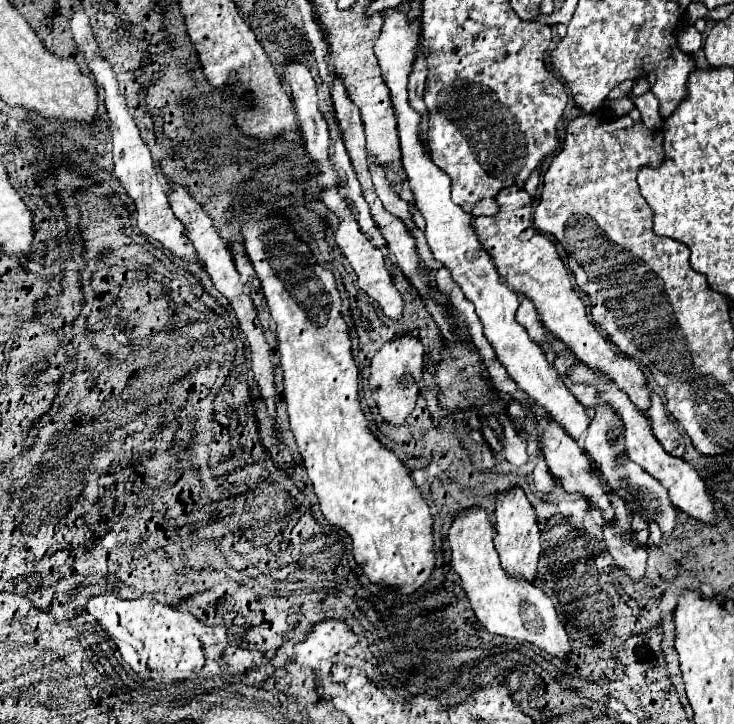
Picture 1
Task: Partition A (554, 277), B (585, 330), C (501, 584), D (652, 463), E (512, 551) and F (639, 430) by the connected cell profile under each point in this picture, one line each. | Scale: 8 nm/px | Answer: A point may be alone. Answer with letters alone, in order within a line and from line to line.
A B
C
D F
E

